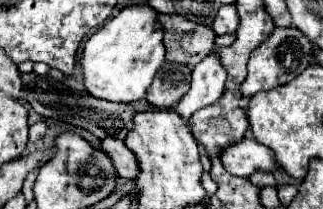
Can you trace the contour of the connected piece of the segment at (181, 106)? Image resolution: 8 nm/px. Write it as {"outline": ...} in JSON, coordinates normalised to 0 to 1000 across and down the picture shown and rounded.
{"outline":[[[653,249],[641,278],[628,278],[598,325],[598,344],[591,344],[591,421],[560,469],[560,488],[548,498],[548,536],[560,536],[560,555],[573,574],[585,574],[585,555],[604,526],[635,517],[647,498],[666,498],[690,459],[697,373],[703,373],[697,325],[684,316],[666,249]]]}

